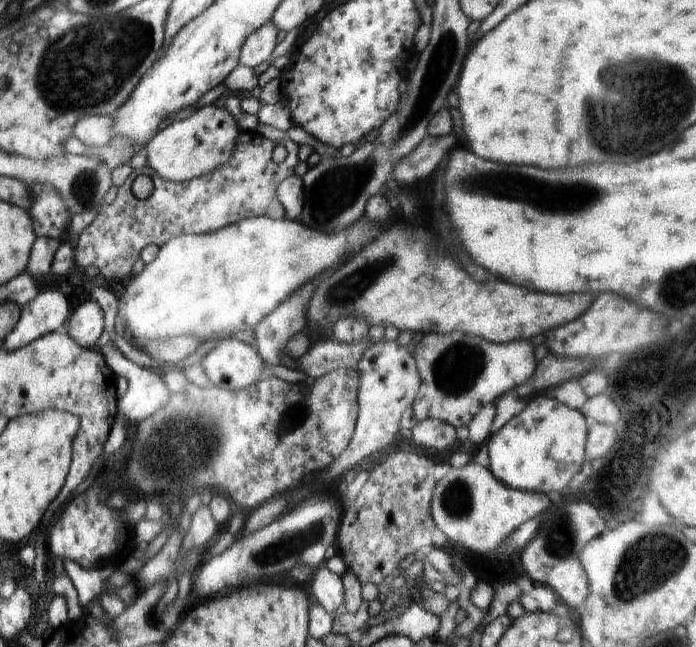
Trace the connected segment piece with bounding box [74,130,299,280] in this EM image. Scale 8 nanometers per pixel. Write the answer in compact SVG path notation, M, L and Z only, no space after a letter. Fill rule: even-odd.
M240 130L230 160L210 174L190 181L170 182L160 178L148 165L132 169L126 182L118 187L114 202L99 209L92 223L79 234L75 263L79 268L97 267L99 274L106 279L128 278L146 246L161 247L178 235L216 232L243 218L264 216L278 220L284 217L284 208L276 192L282 180L295 174L294 168L299 163L298 149L299 144L287 135L281 140L269 140L257 130ZM278 145L286 148L287 156L283 162L276 164L272 152ZM140 174L149 176L154 183L152 193L144 200L134 196L131 188Z

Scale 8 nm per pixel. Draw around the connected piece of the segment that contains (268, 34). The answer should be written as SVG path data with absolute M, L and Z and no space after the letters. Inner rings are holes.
M272 21L260 26L242 44L238 62L242 66L256 68L258 64L269 60L278 44L278 32L278 26Z

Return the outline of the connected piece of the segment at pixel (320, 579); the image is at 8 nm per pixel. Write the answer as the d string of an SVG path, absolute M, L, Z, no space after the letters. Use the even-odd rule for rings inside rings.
M328 567L318 570L311 589L311 598L322 605L328 614L335 612L345 602L342 578Z

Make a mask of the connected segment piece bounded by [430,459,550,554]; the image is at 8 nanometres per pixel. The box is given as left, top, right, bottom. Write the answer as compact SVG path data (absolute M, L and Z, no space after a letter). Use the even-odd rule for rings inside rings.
M472 459L464 467L447 466L448 474L437 480L432 497L432 520L447 536L448 543L464 546L478 554L503 547L510 536L523 522L534 518L550 506L547 494L510 488L501 483L489 468Z

